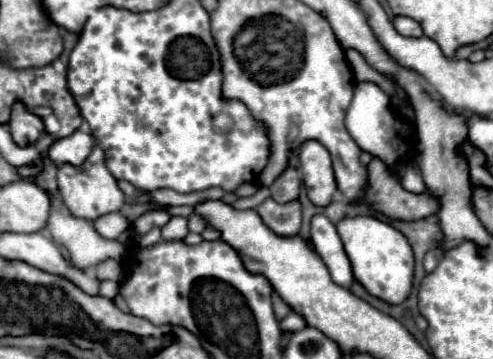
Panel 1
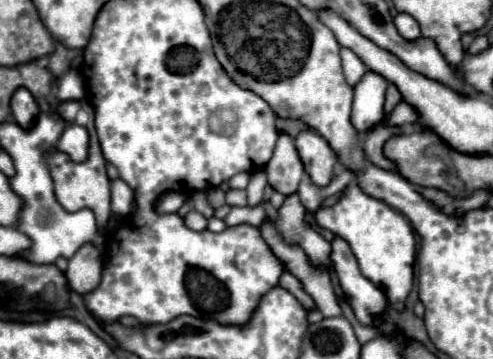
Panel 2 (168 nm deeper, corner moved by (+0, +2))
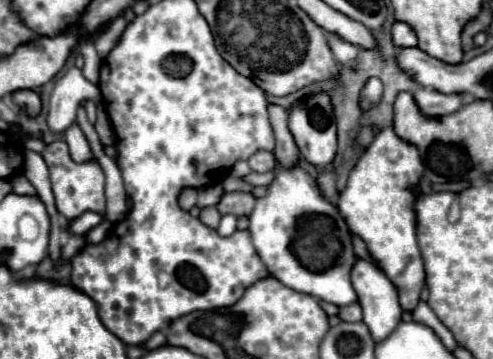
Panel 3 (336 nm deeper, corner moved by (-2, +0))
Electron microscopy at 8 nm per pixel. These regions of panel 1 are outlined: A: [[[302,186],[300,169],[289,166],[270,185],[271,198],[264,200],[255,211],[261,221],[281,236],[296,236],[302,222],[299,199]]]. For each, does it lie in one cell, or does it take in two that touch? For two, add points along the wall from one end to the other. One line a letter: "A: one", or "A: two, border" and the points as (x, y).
A: two, border (271, 198), (281, 203), (297, 200)

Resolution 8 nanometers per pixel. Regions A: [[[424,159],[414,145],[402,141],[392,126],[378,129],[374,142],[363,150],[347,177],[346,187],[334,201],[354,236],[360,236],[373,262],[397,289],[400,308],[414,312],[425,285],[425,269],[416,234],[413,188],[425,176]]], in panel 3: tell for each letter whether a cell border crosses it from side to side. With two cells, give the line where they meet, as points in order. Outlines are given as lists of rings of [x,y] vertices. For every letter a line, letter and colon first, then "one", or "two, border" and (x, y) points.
A: one

